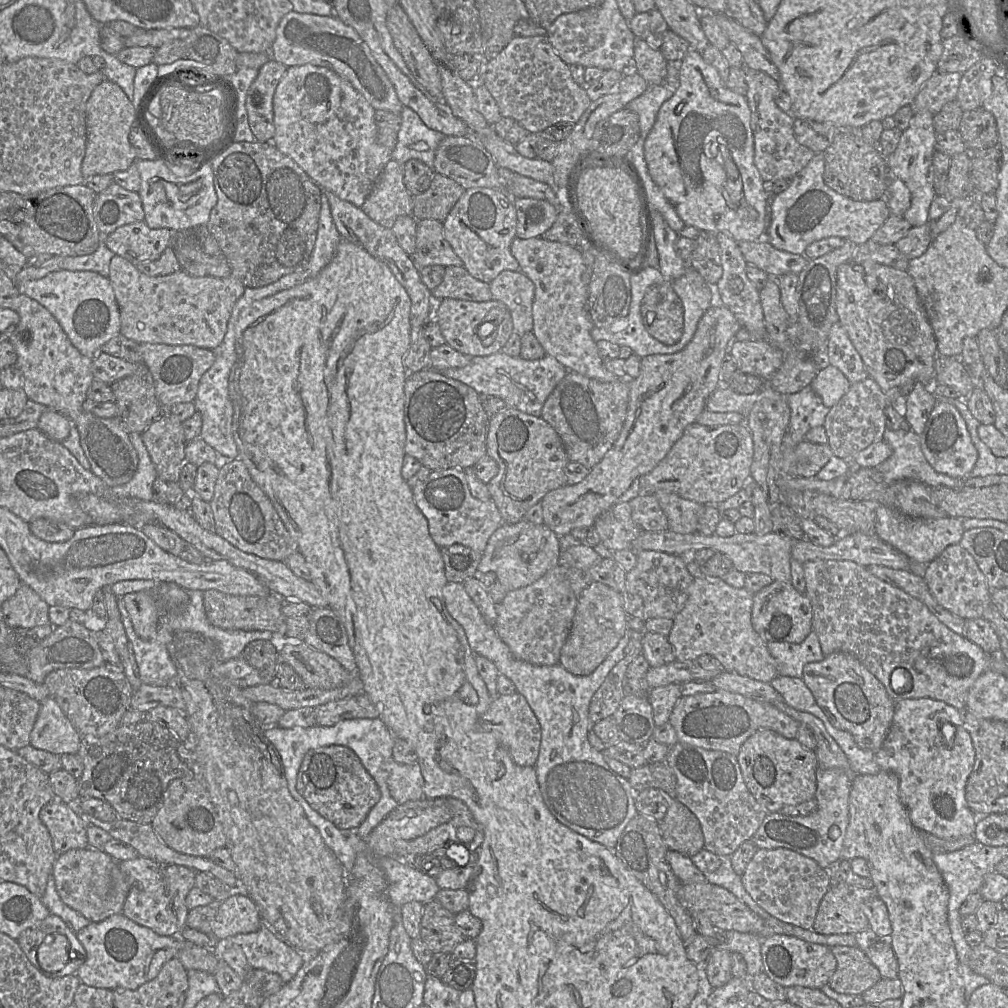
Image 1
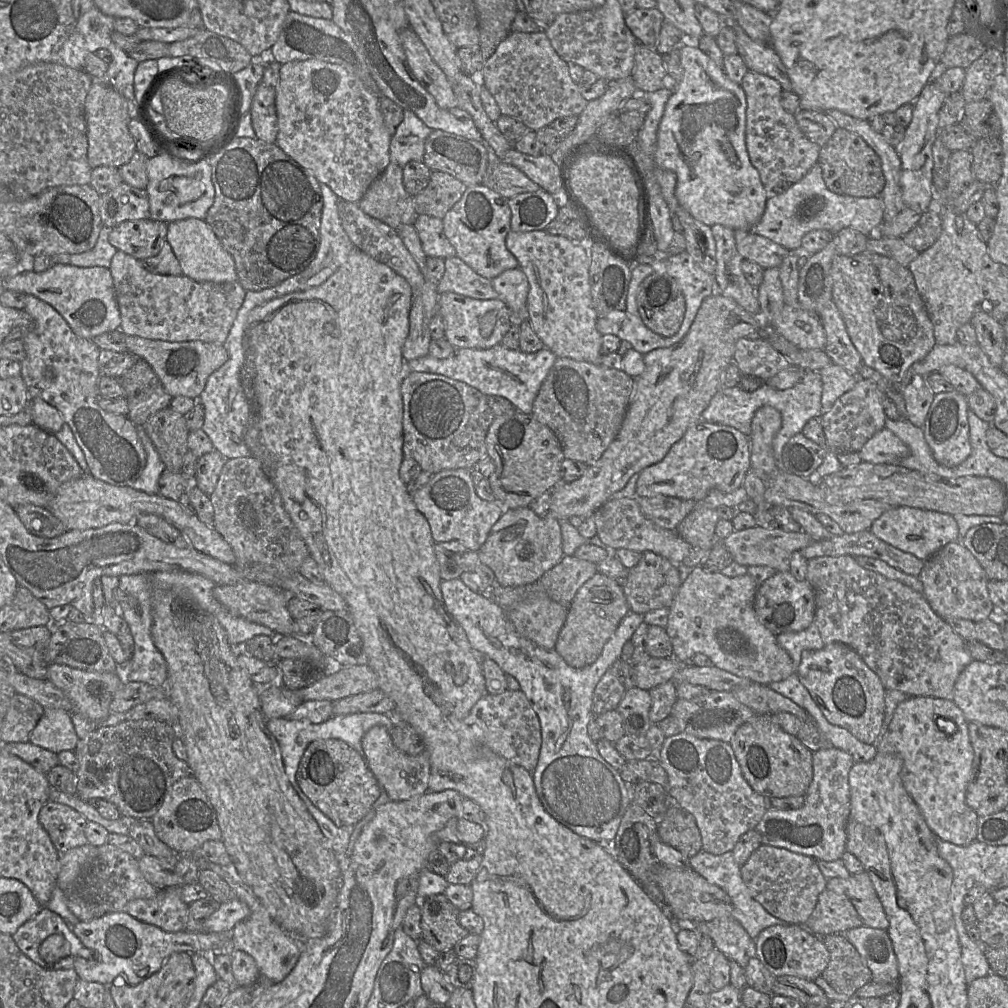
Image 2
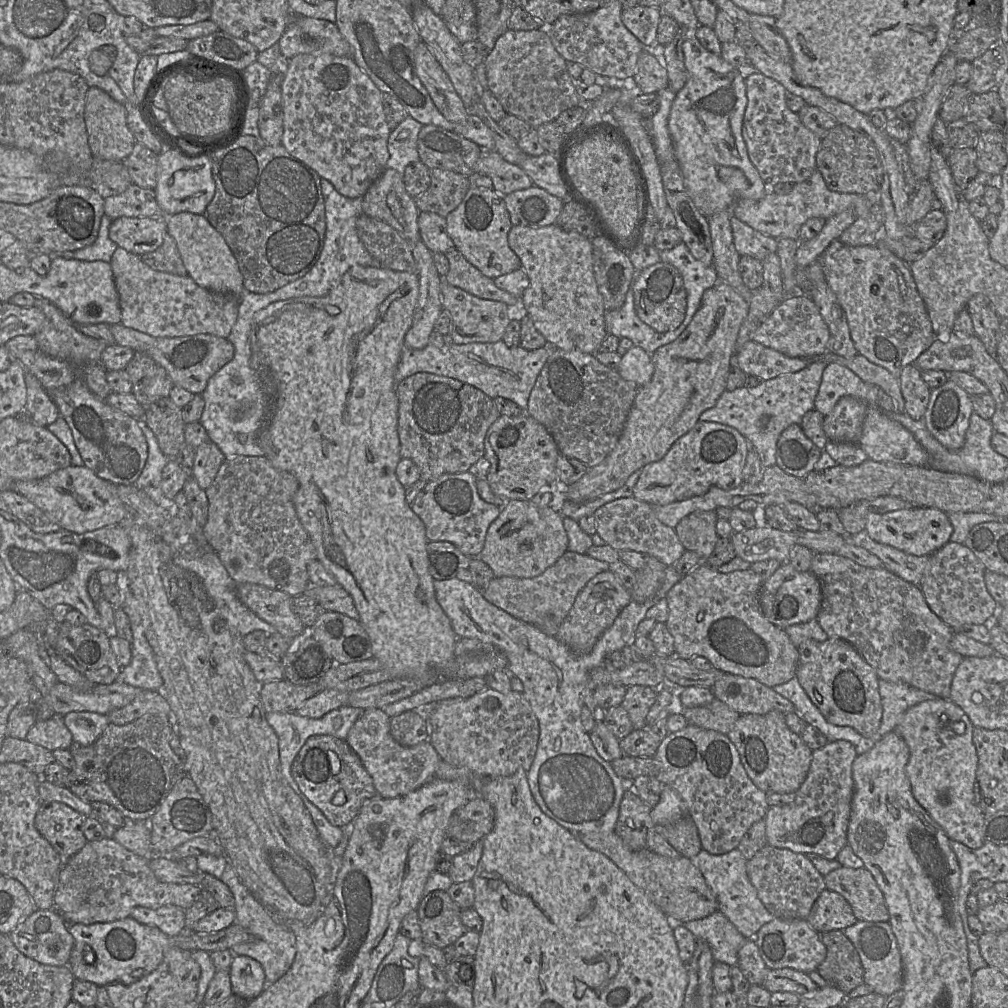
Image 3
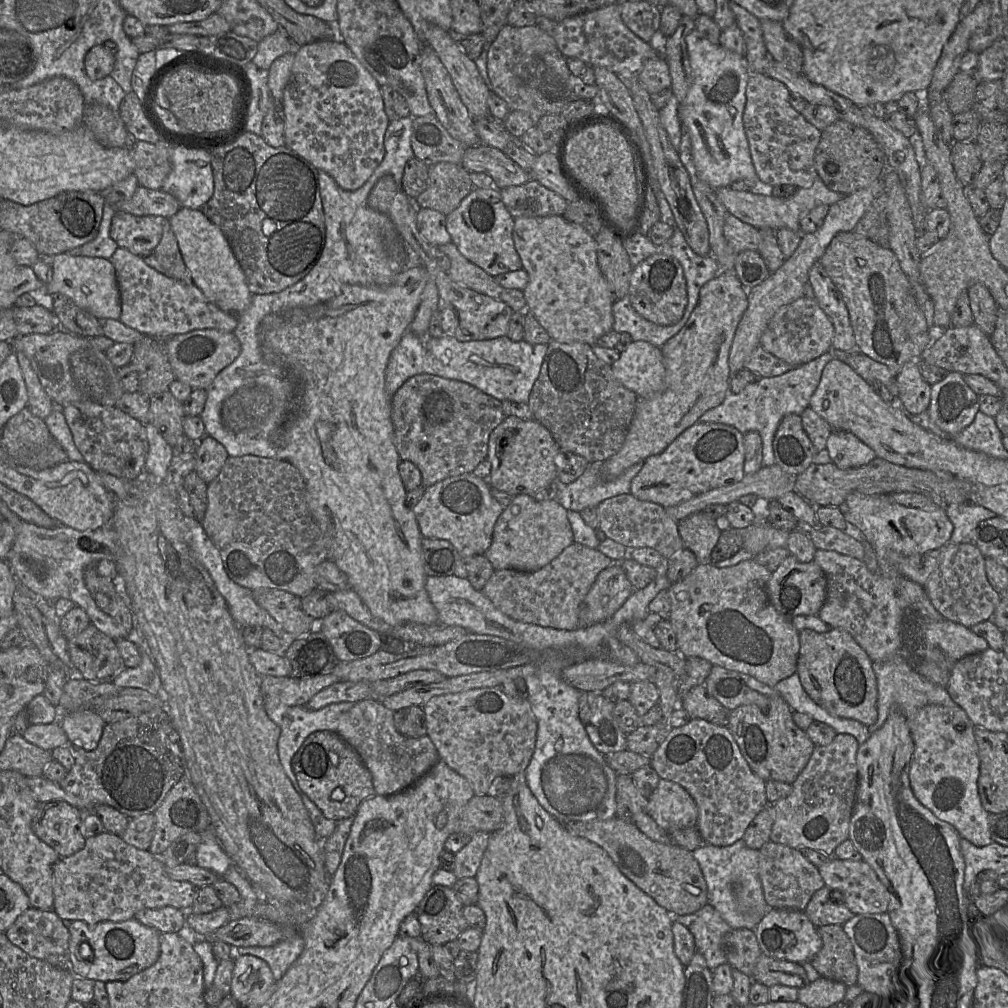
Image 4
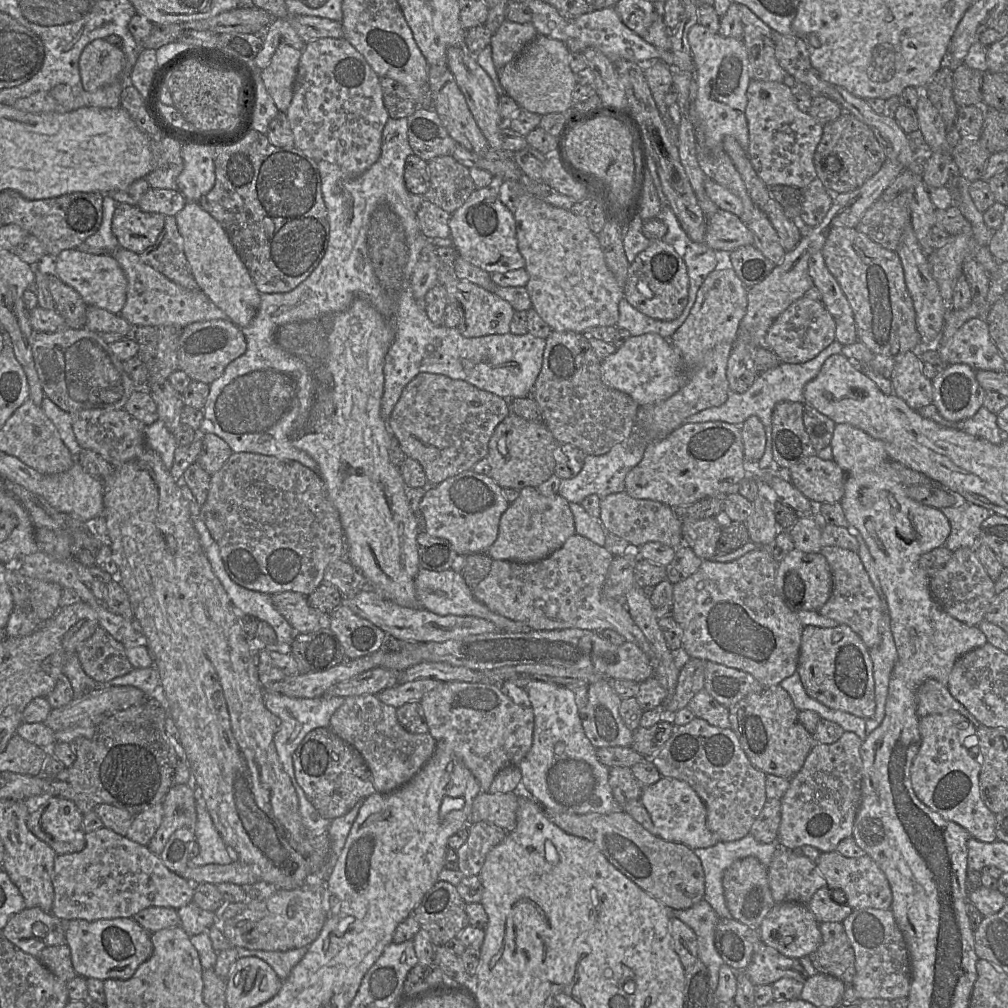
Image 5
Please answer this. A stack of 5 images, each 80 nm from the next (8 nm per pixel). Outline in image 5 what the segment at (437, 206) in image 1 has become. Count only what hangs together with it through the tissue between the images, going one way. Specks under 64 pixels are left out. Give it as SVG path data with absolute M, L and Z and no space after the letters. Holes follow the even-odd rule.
M438 156L427 162L430 186L419 199L425 199L452 214L476 189L469 168L452 156Z

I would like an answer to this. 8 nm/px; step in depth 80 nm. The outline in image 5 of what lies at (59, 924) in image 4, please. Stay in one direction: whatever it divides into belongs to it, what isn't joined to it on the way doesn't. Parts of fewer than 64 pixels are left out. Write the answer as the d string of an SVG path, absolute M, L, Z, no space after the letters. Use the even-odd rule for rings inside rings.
M25 908L12 916L2 934L16 948L34 957L46 947L66 944L61 919L40 908Z

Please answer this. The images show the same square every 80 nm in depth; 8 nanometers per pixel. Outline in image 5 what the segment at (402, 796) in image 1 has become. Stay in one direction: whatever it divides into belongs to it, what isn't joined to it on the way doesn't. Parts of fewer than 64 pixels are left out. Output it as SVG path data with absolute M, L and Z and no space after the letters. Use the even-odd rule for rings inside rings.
M376 695L349 696L330 719L329 728L364 758L376 792L391 792L408 783L429 761L437 746L430 733L408 732L399 723L396 710Z

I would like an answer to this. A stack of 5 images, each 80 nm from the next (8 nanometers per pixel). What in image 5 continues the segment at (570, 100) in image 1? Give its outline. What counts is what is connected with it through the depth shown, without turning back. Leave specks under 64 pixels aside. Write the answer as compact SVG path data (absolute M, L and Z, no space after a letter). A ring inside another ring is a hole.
M505 19L490 40L492 60L497 71L514 60L537 35L531 22L521 24Z

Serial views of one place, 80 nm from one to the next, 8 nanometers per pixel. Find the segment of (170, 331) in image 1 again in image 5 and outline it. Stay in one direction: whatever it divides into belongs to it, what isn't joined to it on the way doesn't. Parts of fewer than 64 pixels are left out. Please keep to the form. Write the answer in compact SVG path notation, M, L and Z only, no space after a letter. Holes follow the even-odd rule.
M119 248L113 256L127 279L126 303L120 315L133 327L174 325L185 328L194 322L228 319L203 291L191 291L179 286L146 265L138 254Z

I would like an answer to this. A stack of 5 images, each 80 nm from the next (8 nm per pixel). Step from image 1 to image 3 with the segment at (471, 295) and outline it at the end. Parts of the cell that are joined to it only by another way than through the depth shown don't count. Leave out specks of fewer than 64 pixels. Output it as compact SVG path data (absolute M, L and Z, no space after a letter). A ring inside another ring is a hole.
M455 247L444 255L449 262L444 281L481 299L503 302L514 311L520 309L521 298L499 289L492 279L471 265Z

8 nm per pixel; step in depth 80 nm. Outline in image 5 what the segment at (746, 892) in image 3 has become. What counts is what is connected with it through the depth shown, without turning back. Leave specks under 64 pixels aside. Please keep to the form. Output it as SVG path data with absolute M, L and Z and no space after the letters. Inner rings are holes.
M749 833L736 841L719 841L714 846L693 850L700 859L704 871L705 894L703 899L711 905L719 918L732 918L722 885L725 870L735 861L749 856L756 857L767 867L779 848L781 847L778 842L761 843Z

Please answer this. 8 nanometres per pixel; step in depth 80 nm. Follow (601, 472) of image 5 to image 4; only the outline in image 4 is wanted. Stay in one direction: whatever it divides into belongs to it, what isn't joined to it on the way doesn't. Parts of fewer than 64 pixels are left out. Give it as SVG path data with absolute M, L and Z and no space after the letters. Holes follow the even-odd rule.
M591 462L574 482L560 486L557 500L565 509L581 512L614 496L630 494L631 481L643 464L638 462L614 480L605 481L601 478L602 462Z

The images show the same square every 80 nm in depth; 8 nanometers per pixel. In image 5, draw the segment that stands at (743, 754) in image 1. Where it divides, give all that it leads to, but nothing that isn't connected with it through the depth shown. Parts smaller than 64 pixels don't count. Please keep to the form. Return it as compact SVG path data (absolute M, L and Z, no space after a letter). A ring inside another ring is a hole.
M780 685L765 687L761 693L750 694L733 707L729 707L731 728L737 735L740 744L751 763L765 774L772 774L791 780L803 767L807 756L816 743L798 718L789 693Z

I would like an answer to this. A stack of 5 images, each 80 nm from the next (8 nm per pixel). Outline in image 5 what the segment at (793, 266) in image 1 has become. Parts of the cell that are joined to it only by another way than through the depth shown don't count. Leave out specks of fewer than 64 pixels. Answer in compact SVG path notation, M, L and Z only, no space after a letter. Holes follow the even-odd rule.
M718 209L706 220L704 243L716 252L729 254L739 247L753 245L754 237L738 216Z

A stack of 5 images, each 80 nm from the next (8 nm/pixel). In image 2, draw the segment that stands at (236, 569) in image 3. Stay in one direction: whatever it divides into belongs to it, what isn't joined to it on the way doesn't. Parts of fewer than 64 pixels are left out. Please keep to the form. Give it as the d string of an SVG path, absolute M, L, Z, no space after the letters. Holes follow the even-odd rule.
M250 455L226 460L209 498L214 510L213 528L231 546L236 558L233 566L243 576L244 570L251 569L252 564L272 566L278 570L280 576L288 576L299 572L305 558L311 556L306 542L284 508L278 489L266 476L256 457Z

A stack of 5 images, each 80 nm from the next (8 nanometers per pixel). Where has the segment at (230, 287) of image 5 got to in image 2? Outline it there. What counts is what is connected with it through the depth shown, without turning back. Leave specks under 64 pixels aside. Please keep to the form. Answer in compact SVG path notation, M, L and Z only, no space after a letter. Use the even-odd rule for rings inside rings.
M187 218L168 223L166 241L178 259L183 275L197 282L237 281L235 263L205 220Z

